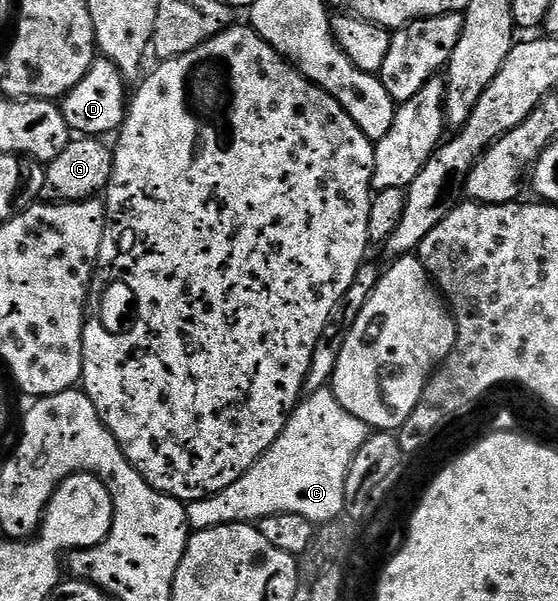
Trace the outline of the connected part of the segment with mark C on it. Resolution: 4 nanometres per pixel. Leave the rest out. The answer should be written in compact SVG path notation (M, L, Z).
M331 389L305 394L274 445L234 485L187 504L189 528L205 531L227 523L255 524L274 513L298 513L317 525L343 516L346 477L369 434L368 426L346 410Z

